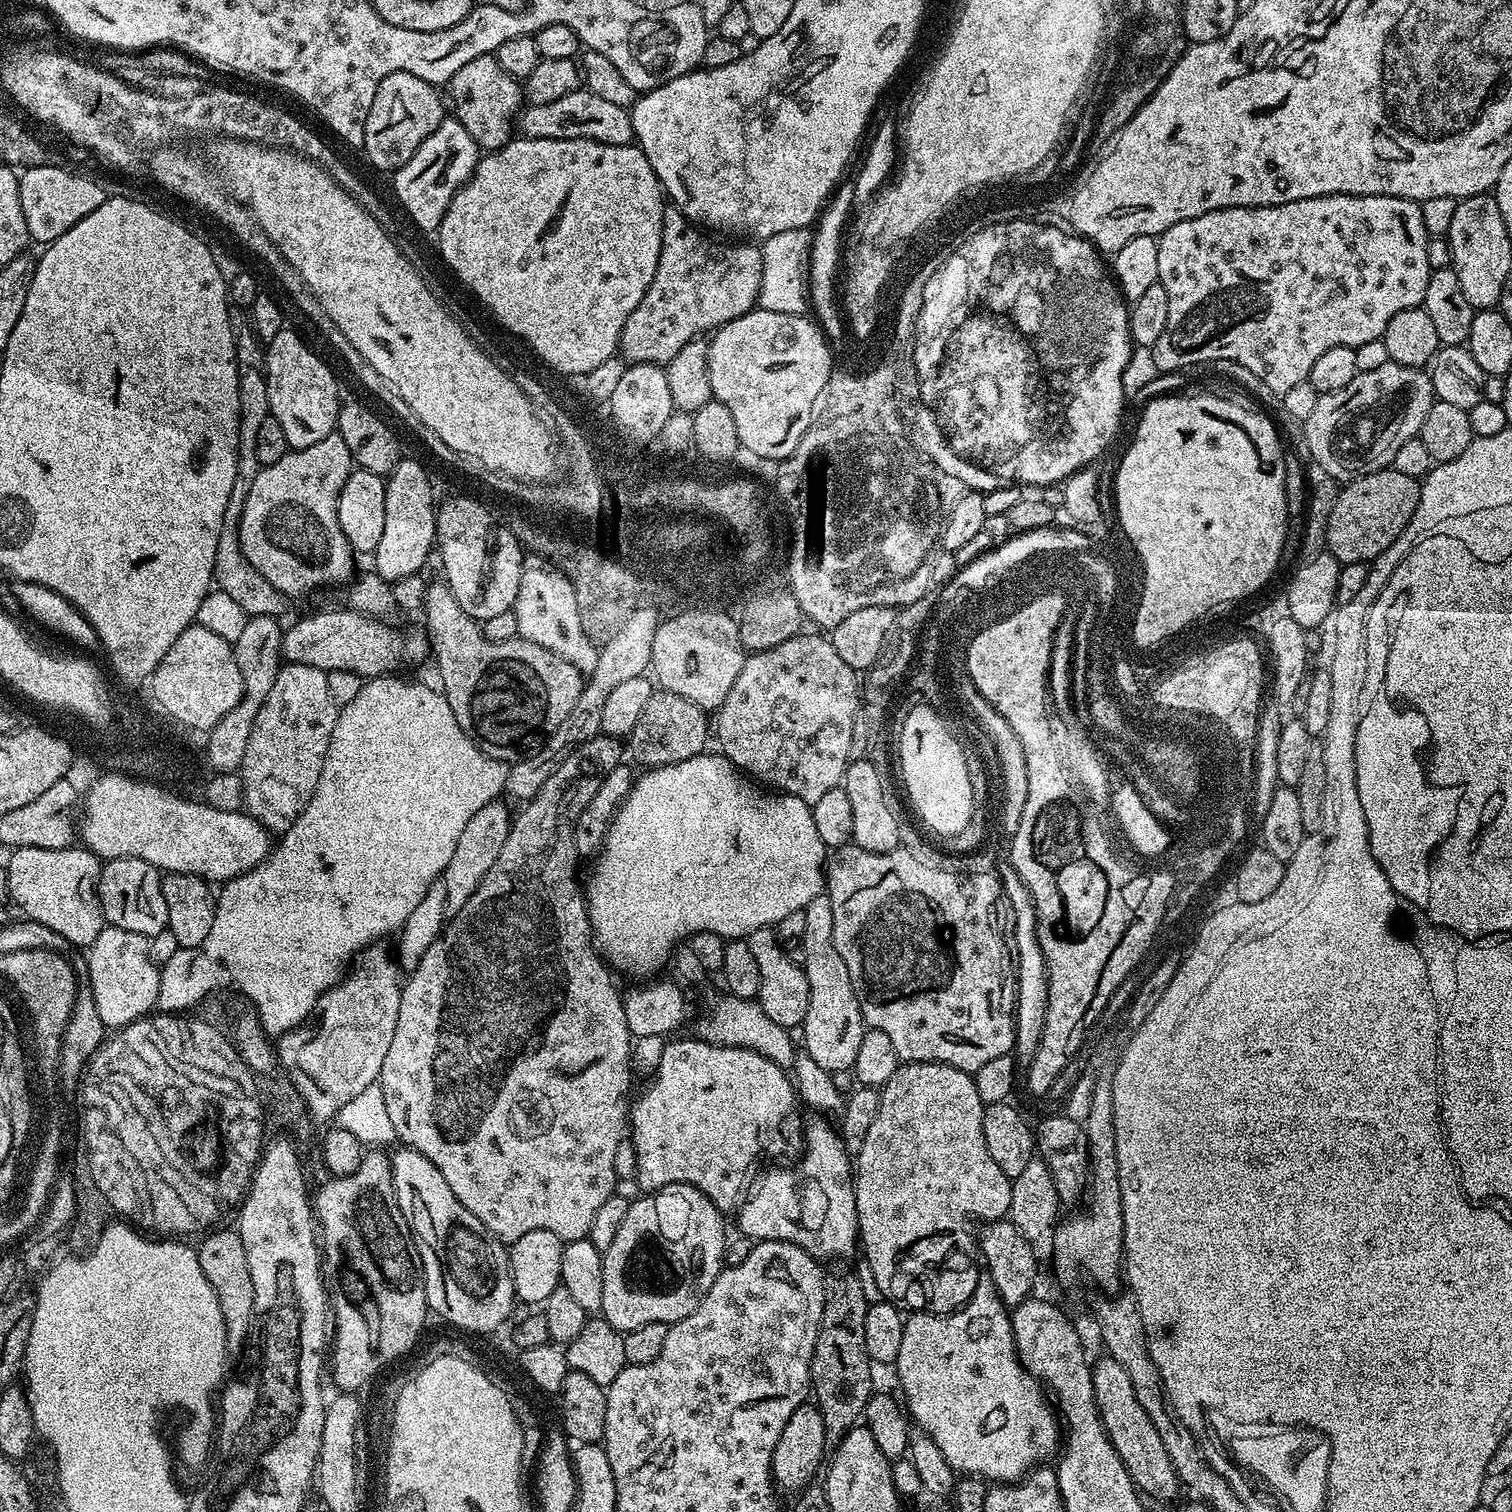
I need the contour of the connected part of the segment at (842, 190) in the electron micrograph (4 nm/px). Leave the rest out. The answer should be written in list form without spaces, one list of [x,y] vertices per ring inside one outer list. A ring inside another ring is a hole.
[[[848,174],[836,185],[833,193],[824,205],[812,233],[809,264],[807,271],[807,298],[811,315],[820,326],[822,335],[830,342],[836,342],[840,337],[840,325],[846,322],[842,315],[841,305],[838,303],[838,286],[836,279],[842,276],[842,245],[846,240],[846,229],[849,227],[848,215],[854,209],[855,175]],[[837,302],[837,305],[836,305]]]

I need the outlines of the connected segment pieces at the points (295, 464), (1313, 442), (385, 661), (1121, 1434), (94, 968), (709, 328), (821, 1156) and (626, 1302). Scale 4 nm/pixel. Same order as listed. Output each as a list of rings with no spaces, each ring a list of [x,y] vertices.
[[[334,431],[314,446],[290,450],[278,462],[263,465],[254,478],[240,519],[240,545],[250,566],[285,598],[353,579],[354,553],[338,526],[338,494],[352,471],[353,445]]]
[[[1390,359],[1386,366],[1378,366],[1378,370],[1357,374],[1347,386],[1342,386],[1342,390],[1321,392],[1310,418],[1302,422],[1304,444],[1312,455],[1311,463],[1322,466],[1322,470],[1338,482],[1357,480],[1387,468],[1394,462],[1394,454],[1398,454],[1398,449],[1407,440],[1419,437],[1420,427],[1422,422],[1426,422],[1426,414],[1430,414],[1433,402],[1431,375],[1424,368],[1402,366]]]
[[[351,606],[304,616],[284,628],[280,654],[287,663],[321,668],[323,672],[357,672],[360,678],[380,678],[403,664],[416,664],[426,656],[426,640],[416,632],[403,632],[384,618],[357,612]]]
[[[1105,1355],[1103,1359],[1092,1364],[1094,1398],[1098,1406],[1098,1414],[1102,1418],[1102,1426],[1114,1450],[1118,1450],[1118,1458],[1122,1458],[1137,1489],[1145,1497],[1153,1496],[1156,1500],[1172,1500],[1179,1492],[1182,1492],[1182,1485],[1174,1470],[1174,1462],[1170,1462],[1170,1454],[1166,1454],[1162,1434],[1154,1430],[1154,1422],[1150,1422],[1146,1410],[1142,1410],[1126,1370],[1118,1366],[1113,1356]]]
[[[105,926],[94,938],[94,942],[86,949],[88,957],[88,973],[90,974],[90,990],[94,990],[94,1006],[98,1006],[98,1018],[102,1018],[105,1029],[119,1030],[135,1020],[143,1020],[156,1008],[158,986],[160,985],[160,968],[150,958],[148,949],[149,937]]]
[[[675,206],[665,207],[658,270],[654,270],[654,282],[650,282],[650,290],[646,290],[642,302],[638,302],[634,314],[630,314],[630,318],[626,318],[626,326],[622,326],[619,355],[633,364],[667,366],[670,358],[674,358],[674,354],[678,354],[686,342],[697,339],[701,334],[711,333],[757,307],[762,272],[763,254],[755,243],[725,242],[713,238],[707,231],[687,220]]]
[[[816,1118],[804,1128],[804,1157],[789,1168],[768,1168],[756,1181],[746,1188],[746,1199],[739,1205],[740,1228],[749,1236],[749,1241],[777,1240],[790,1242],[810,1255],[817,1262],[844,1260],[852,1251],[857,1251],[860,1238],[858,1210],[856,1209],[856,1185],[854,1164],[844,1148],[839,1131],[827,1124],[827,1119]]]
[[[666,1184],[631,1201],[618,1235],[614,1237],[614,1242],[610,1242],[610,1250],[602,1254],[602,1319],[623,1334],[650,1322],[669,1325],[686,1318],[686,1314],[696,1309],[700,1299],[710,1290],[714,1278],[718,1278],[725,1267],[724,1220],[714,1202],[710,1202],[702,1190],[689,1184]]]

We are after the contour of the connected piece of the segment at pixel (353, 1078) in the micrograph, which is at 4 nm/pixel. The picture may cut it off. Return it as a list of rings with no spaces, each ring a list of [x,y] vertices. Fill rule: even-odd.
[[[377,942],[364,949],[340,983],[320,995],[310,1023],[279,1037],[278,1059],[316,1120],[331,1121],[350,1098],[379,1081],[394,1026],[398,1026],[402,989],[402,969],[386,945]]]

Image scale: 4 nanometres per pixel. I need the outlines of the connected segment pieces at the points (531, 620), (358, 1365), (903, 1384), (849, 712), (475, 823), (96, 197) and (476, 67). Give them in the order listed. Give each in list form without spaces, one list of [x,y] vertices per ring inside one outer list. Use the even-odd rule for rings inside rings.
[[[529,555],[524,561],[522,582],[518,582],[518,598],[511,611],[516,616],[516,636],[519,639],[529,640],[538,646],[546,646],[546,650],[558,654],[558,658],[566,658],[566,662],[570,662],[580,672],[592,673],[598,662],[598,648],[582,630],[582,622],[578,618],[578,602],[574,599],[574,588],[559,568],[539,555]]]
[[[368,1150],[361,1155],[360,1165],[358,1166],[358,1170],[354,1170],[354,1174],[346,1174],[345,1176],[337,1176],[335,1178],[328,1178],[328,1181],[325,1182],[324,1185],[321,1186],[320,1189],[315,1189],[314,1192],[314,1211],[316,1213],[316,1219],[318,1221],[318,1232],[322,1237],[322,1271],[324,1273],[324,1286],[328,1289],[328,1298],[332,1306],[332,1310],[334,1313],[334,1339],[330,1345],[330,1372],[332,1368],[332,1380],[337,1384],[337,1389],[340,1390],[360,1390],[356,1388],[360,1388],[364,1383],[367,1382],[368,1379],[371,1378],[375,1372],[380,1372],[384,1367],[387,1366],[391,1360],[396,1360],[399,1356],[404,1356],[408,1351],[411,1350],[412,1347],[416,1344],[416,1339],[420,1336],[420,1331],[424,1328],[424,1323],[428,1320],[428,1288],[424,1285],[424,1264],[420,1261],[420,1252],[416,1249],[417,1241],[414,1239],[414,1233],[412,1230],[411,1224],[409,1224],[408,1219],[404,1217],[402,1214],[402,1210],[398,1206],[398,1198],[394,1194],[394,1182],[392,1181],[392,1162],[389,1156],[389,1153],[384,1150]]]
[[[987,1274],[981,1275],[981,1280],[975,1281],[973,1294],[965,1301],[963,1307],[959,1307],[947,1315],[935,1315],[928,1310],[916,1310],[913,1312],[916,1313],[913,1316],[909,1315],[904,1321],[902,1343],[900,1349],[898,1349],[898,1358],[894,1365],[894,1371],[896,1371],[897,1378],[900,1379],[900,1388],[904,1391],[905,1398],[908,1399],[908,1404],[906,1402],[907,1415],[914,1421],[915,1427],[916,1424],[920,1427],[917,1429],[923,1435],[934,1438],[934,1442],[938,1442],[938,1450],[942,1450],[942,1455],[946,1457],[946,1462],[950,1462],[950,1466],[954,1471],[964,1476],[979,1476],[985,1482],[1015,1482],[1024,1479],[1033,1468],[1048,1462],[1052,1455],[1053,1459],[1062,1444],[1061,1421],[1058,1419],[1057,1413],[1054,1411],[1053,1405],[1050,1403],[1040,1381],[1035,1380],[1020,1365],[1020,1360],[1016,1356],[1016,1343],[1012,1333],[1012,1318],[1009,1309],[1000,1300],[994,1282],[990,1277]]]
[[[801,634],[782,642],[778,646],[774,646],[770,650],[751,653],[745,659],[742,672],[735,679],[734,686],[730,686],[730,694],[726,694],[726,698],[720,703],[719,709],[714,716],[714,736],[715,739],[716,736],[720,739],[719,751],[728,757],[730,763],[751,777],[753,781],[759,782],[777,793],[802,798],[802,802],[806,802],[810,806],[816,804],[818,798],[823,798],[829,790],[841,787],[844,772],[848,769],[851,761],[850,744],[851,740],[856,737],[854,726],[858,721],[858,713],[862,708],[862,684],[858,679],[858,672],[850,666],[846,666],[846,662],[842,662],[838,650],[834,650],[831,639],[820,634],[815,635]]]
[[[503,799],[491,800],[478,814],[466,822],[466,827],[462,829],[462,835],[458,837],[458,846],[454,846],[454,855],[446,866],[442,882],[446,886],[446,906],[449,913],[454,914],[470,902],[470,894],[478,890],[482,878],[486,878],[486,870],[494,866],[494,861],[498,859],[498,854],[502,851],[502,845],[506,843],[506,834],[510,834],[513,813],[508,812]]]
[[[55,163],[23,169],[19,173],[20,201],[22,202],[22,218],[26,218],[26,230],[33,241],[40,246],[53,244],[70,226],[82,222],[86,214],[94,214],[98,206],[106,199],[104,188],[96,180],[88,176],[79,176],[76,172],[67,172],[64,168],[56,168]]]
[[[495,55],[466,62],[466,66],[462,66],[462,70],[458,70],[458,74],[448,81],[446,91],[452,95],[452,104],[456,107],[455,119],[466,126],[477,148],[495,150],[513,139],[514,121],[522,108],[522,84],[498,66]]]

